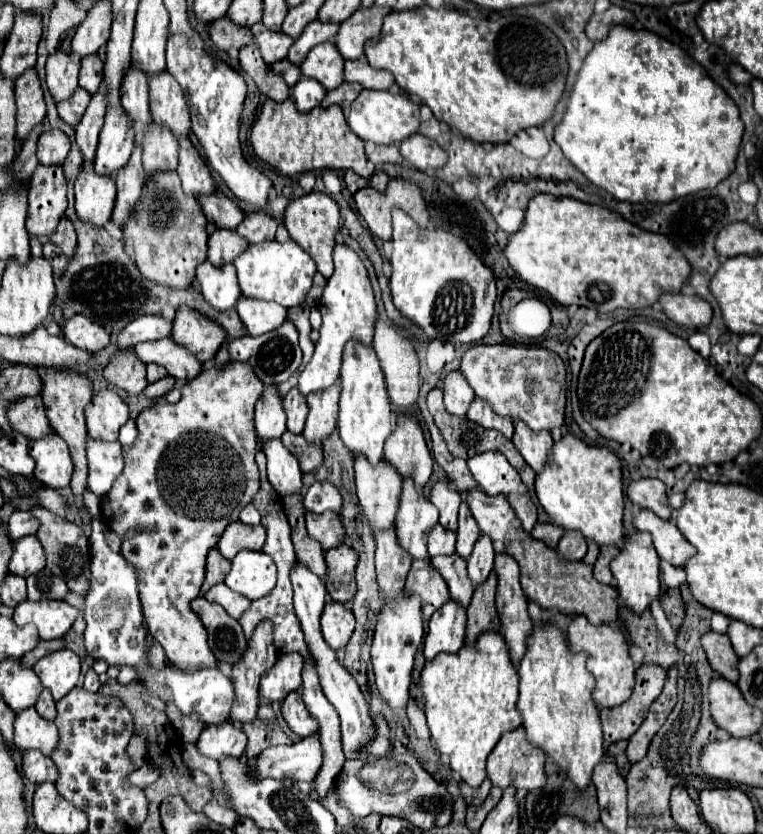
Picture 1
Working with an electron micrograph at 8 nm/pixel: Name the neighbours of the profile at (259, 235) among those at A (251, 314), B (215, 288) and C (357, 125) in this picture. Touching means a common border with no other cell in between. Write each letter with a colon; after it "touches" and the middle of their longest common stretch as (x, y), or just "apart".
A: apart
B: apart
C: apart

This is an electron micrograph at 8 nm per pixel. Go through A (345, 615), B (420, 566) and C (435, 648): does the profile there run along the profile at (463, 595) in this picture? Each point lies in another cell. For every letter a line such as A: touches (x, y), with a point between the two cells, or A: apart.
A: apart
B: touches (442, 578)
C: touches (457, 604)

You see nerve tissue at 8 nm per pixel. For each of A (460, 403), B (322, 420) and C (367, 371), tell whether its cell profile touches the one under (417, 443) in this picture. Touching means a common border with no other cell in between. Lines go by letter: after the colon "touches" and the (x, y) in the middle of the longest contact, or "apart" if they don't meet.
A: apart
B: apart
C: touches (388, 437)

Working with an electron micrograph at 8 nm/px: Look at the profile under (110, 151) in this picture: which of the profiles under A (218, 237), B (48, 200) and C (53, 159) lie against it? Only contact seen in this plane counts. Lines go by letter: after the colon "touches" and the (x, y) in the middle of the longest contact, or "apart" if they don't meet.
A: apart
B: apart
C: apart

